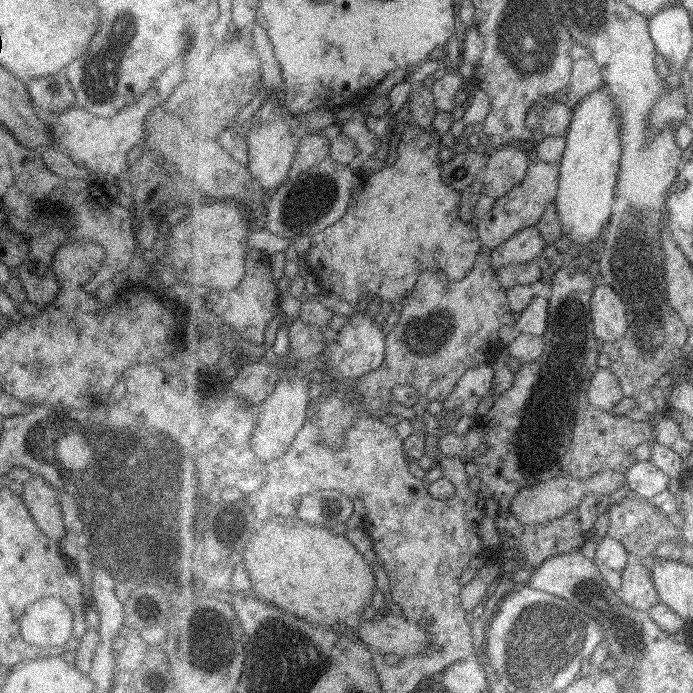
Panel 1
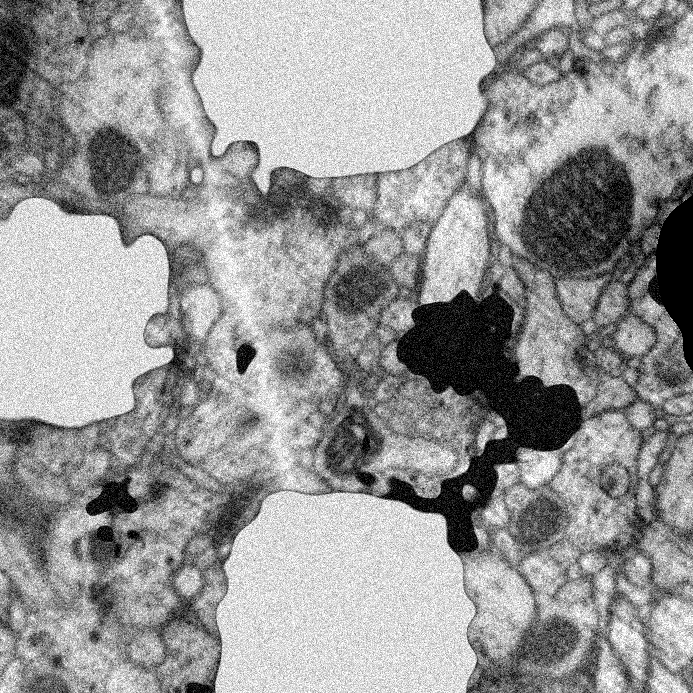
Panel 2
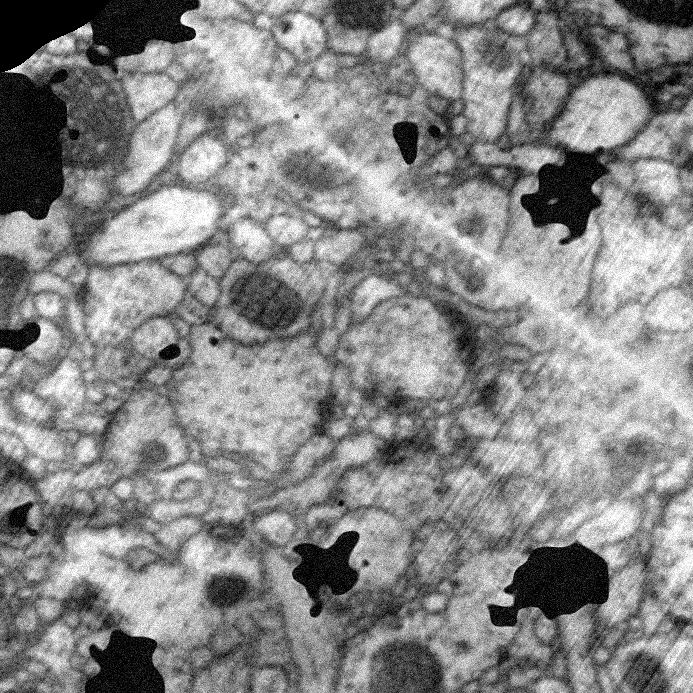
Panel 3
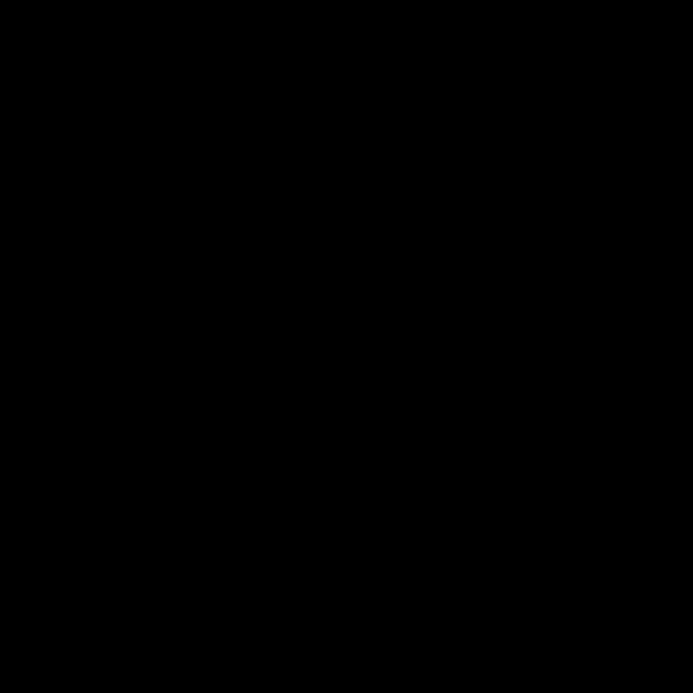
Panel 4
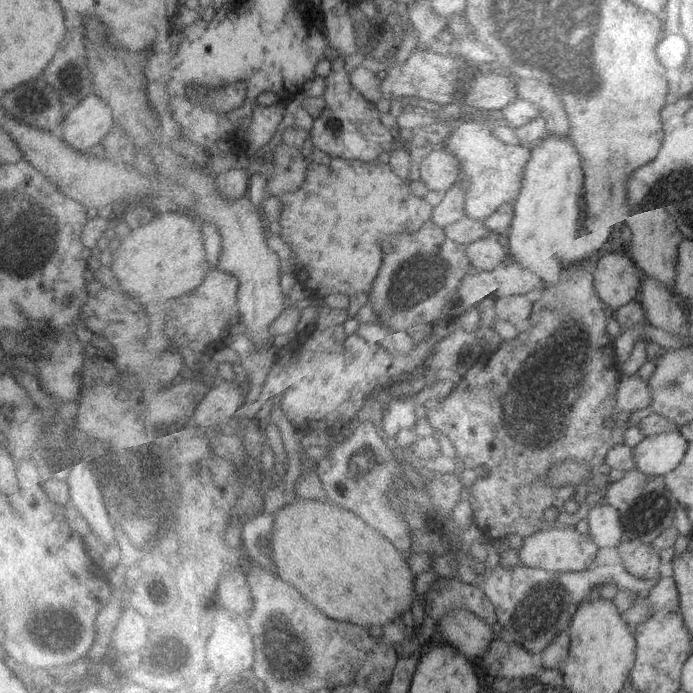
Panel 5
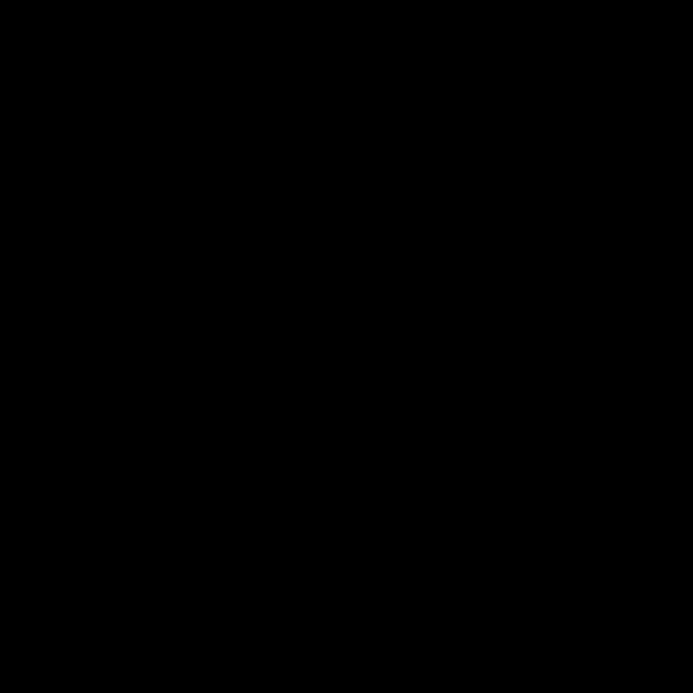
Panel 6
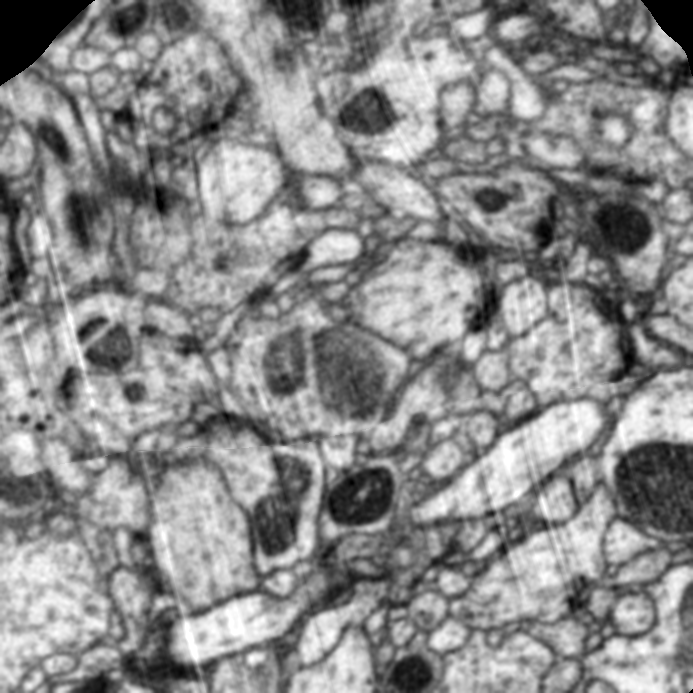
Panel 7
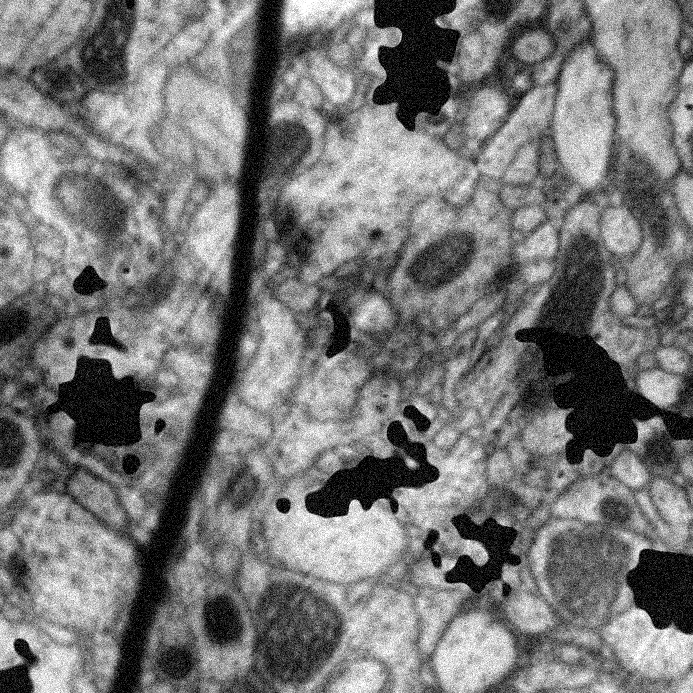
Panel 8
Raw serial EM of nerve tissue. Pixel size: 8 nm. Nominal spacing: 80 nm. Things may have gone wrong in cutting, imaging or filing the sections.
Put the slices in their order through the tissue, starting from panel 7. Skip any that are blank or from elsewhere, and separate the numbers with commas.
7, 2, 3, 5, 8, 1

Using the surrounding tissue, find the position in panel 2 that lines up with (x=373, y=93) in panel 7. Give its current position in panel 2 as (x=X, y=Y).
(x=102, y=143)

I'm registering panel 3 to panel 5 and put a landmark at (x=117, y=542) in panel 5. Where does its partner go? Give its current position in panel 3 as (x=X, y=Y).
(x=660, y=469)

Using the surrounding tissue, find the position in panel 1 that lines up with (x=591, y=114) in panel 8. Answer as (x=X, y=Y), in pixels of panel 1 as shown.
(x=592, y=192)

